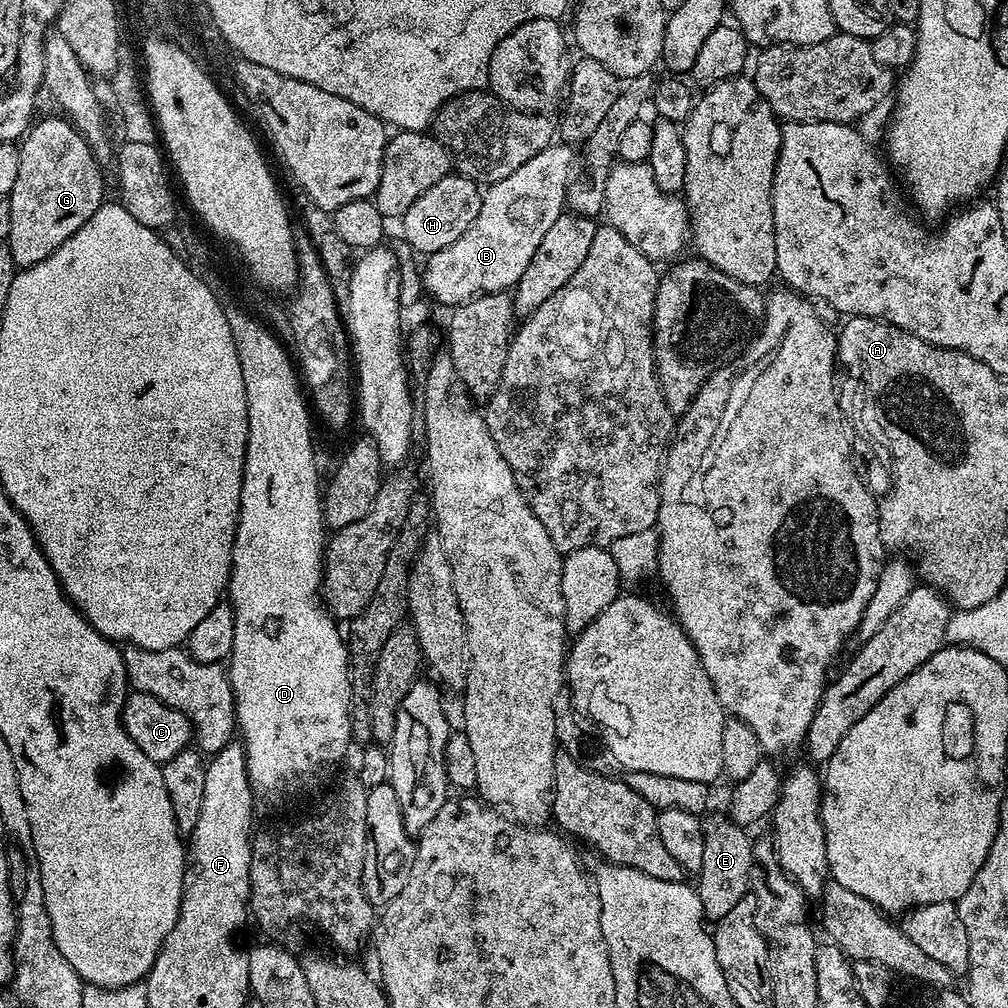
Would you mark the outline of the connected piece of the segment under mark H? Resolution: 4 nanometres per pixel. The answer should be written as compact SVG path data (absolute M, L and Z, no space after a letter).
M449 174L442 178L442 182L434 182L426 194L414 198L414 206L406 210L402 218L404 224L404 240L416 252L431 254L438 250L446 250L450 242L458 242L466 230L478 218L478 214L484 205L481 185L469 176Z

